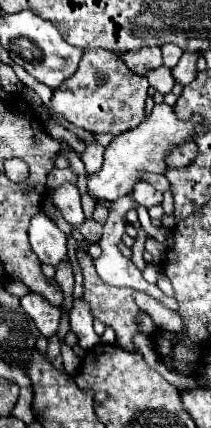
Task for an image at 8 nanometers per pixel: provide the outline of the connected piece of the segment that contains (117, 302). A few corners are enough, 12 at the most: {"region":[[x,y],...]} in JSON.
{"region":[[78,248],[84,300],[114,328],[116,344],[136,352],[142,310],[134,288],[102,282],[94,258]]}

